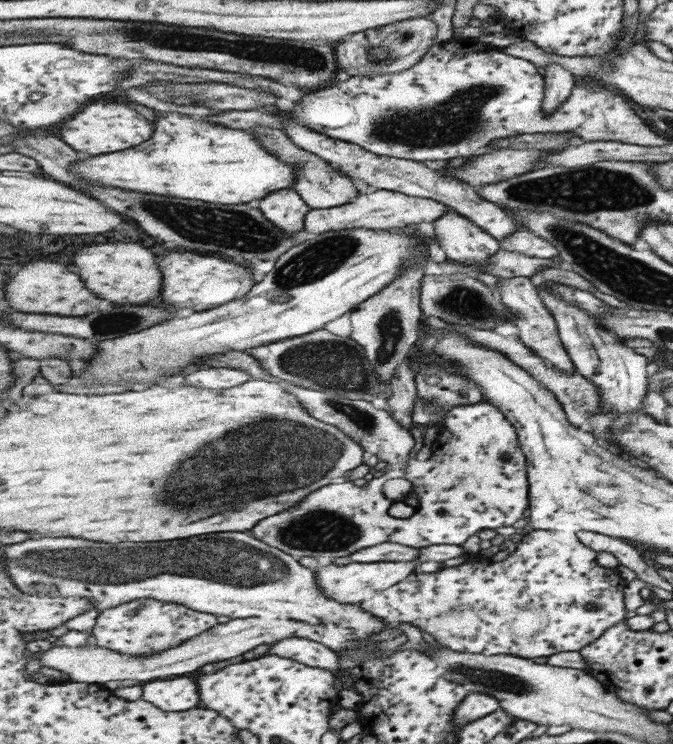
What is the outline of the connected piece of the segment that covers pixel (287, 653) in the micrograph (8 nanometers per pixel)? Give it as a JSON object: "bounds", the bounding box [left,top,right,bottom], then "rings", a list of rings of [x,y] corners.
{"bounds":[266,638,341,673],"rings":[[[285,638],[273,644],[266,654],[295,659],[307,666],[325,668],[325,670],[331,670],[335,673],[338,673],[339,668],[341,668],[341,661],[339,661],[337,652],[323,643],[307,638]]]}

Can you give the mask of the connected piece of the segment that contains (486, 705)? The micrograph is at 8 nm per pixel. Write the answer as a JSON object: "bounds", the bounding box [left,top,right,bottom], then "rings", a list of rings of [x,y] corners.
{"bounds":[453,693,501,728],"rings":[[[470,693],[463,703],[457,707],[457,713],[453,717],[453,724],[457,728],[467,726],[469,722],[475,722],[483,716],[489,716],[495,710],[501,708],[499,700],[484,693]]]}

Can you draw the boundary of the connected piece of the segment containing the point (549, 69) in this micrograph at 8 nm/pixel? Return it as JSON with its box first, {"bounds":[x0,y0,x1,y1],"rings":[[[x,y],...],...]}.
{"bounds":[543,63,575,115],"rings":[[[559,63],[547,65],[543,74],[547,83],[543,111],[545,111],[545,115],[551,115],[573,93],[575,76],[563,65],[559,65]]]}

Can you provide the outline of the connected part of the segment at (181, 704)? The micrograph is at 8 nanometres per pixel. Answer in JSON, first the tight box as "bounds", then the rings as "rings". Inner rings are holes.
{"bounds":[145,677,200,712],"rings":[[[172,677],[171,679],[161,679],[159,682],[149,682],[145,684],[145,701],[152,702],[165,712],[183,712],[200,706],[200,687],[196,680],[188,677]]]}

